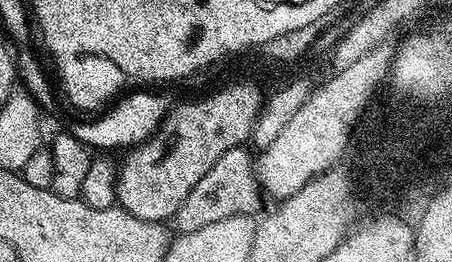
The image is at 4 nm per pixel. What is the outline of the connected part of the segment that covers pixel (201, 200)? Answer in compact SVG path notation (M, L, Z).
M244 146L230 148L230 152L222 152L214 168L190 188L190 196L182 200L174 219L174 225L180 234L198 232L198 228L206 228L206 224L218 224L218 220L226 220L230 216L243 214L255 215L260 206L262 191L254 169L254 158L247 154Z

